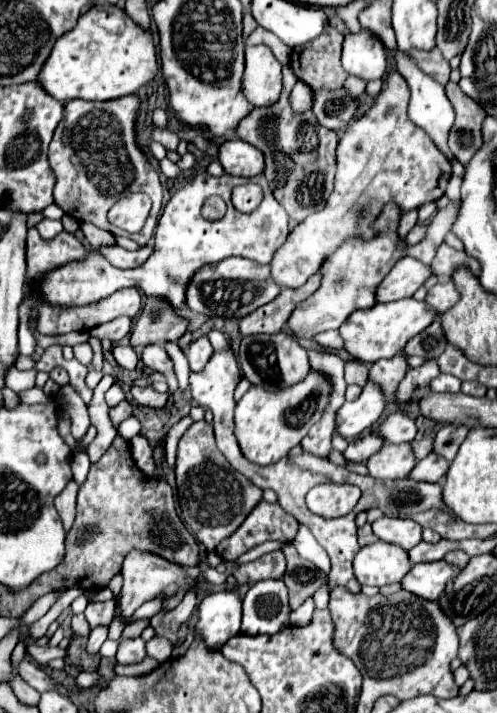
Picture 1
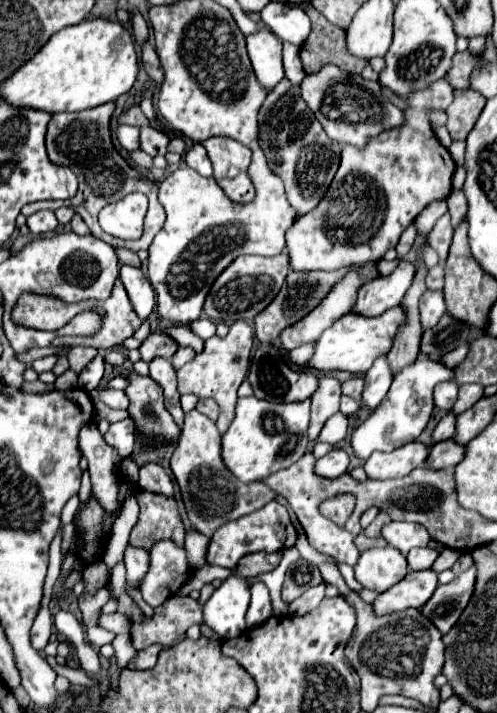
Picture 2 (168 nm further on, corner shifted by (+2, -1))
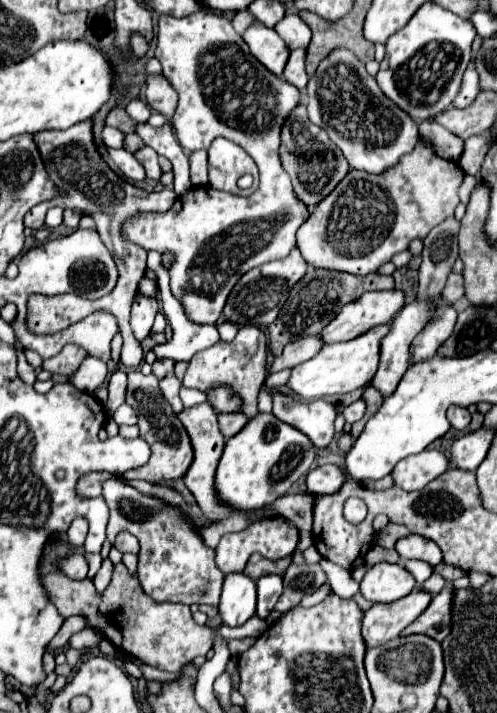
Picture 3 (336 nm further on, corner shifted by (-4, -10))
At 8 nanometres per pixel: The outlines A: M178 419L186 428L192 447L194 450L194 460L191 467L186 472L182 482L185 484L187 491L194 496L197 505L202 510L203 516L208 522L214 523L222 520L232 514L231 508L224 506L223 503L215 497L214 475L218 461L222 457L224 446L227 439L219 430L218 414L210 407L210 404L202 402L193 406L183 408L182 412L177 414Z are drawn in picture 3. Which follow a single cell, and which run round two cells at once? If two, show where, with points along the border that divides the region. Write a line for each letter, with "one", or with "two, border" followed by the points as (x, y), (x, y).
A: one

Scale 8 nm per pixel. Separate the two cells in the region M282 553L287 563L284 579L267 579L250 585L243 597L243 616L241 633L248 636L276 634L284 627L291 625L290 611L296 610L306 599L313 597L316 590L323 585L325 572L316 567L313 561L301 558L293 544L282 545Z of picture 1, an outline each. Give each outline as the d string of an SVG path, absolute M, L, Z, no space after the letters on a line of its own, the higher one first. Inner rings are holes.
M284 544L281 549L287 563L284 581L288 589L289 606L291 610L296 610L323 585L325 572L316 567L313 561L301 558L293 544Z
M267 579L250 585L243 597L241 633L276 634L290 623L288 589L284 579Z

